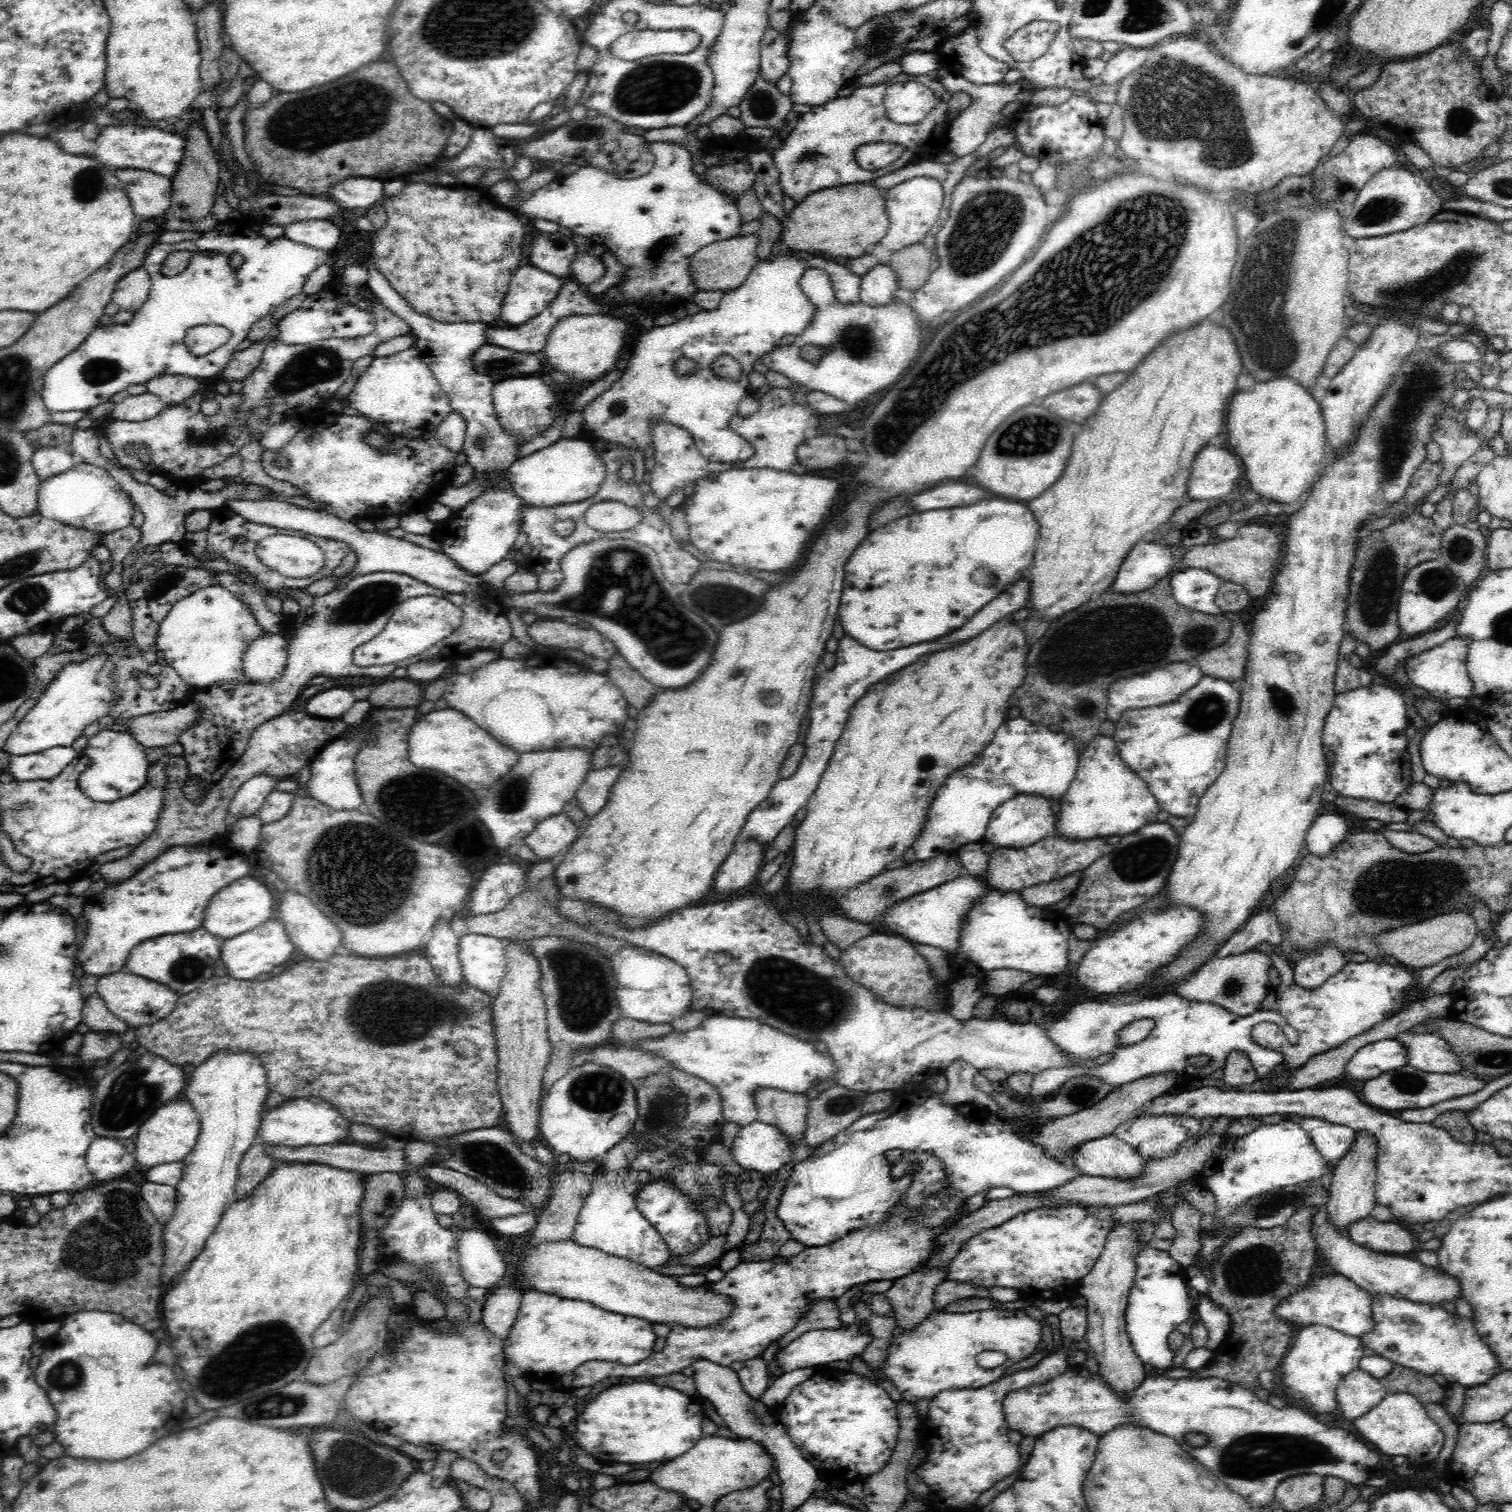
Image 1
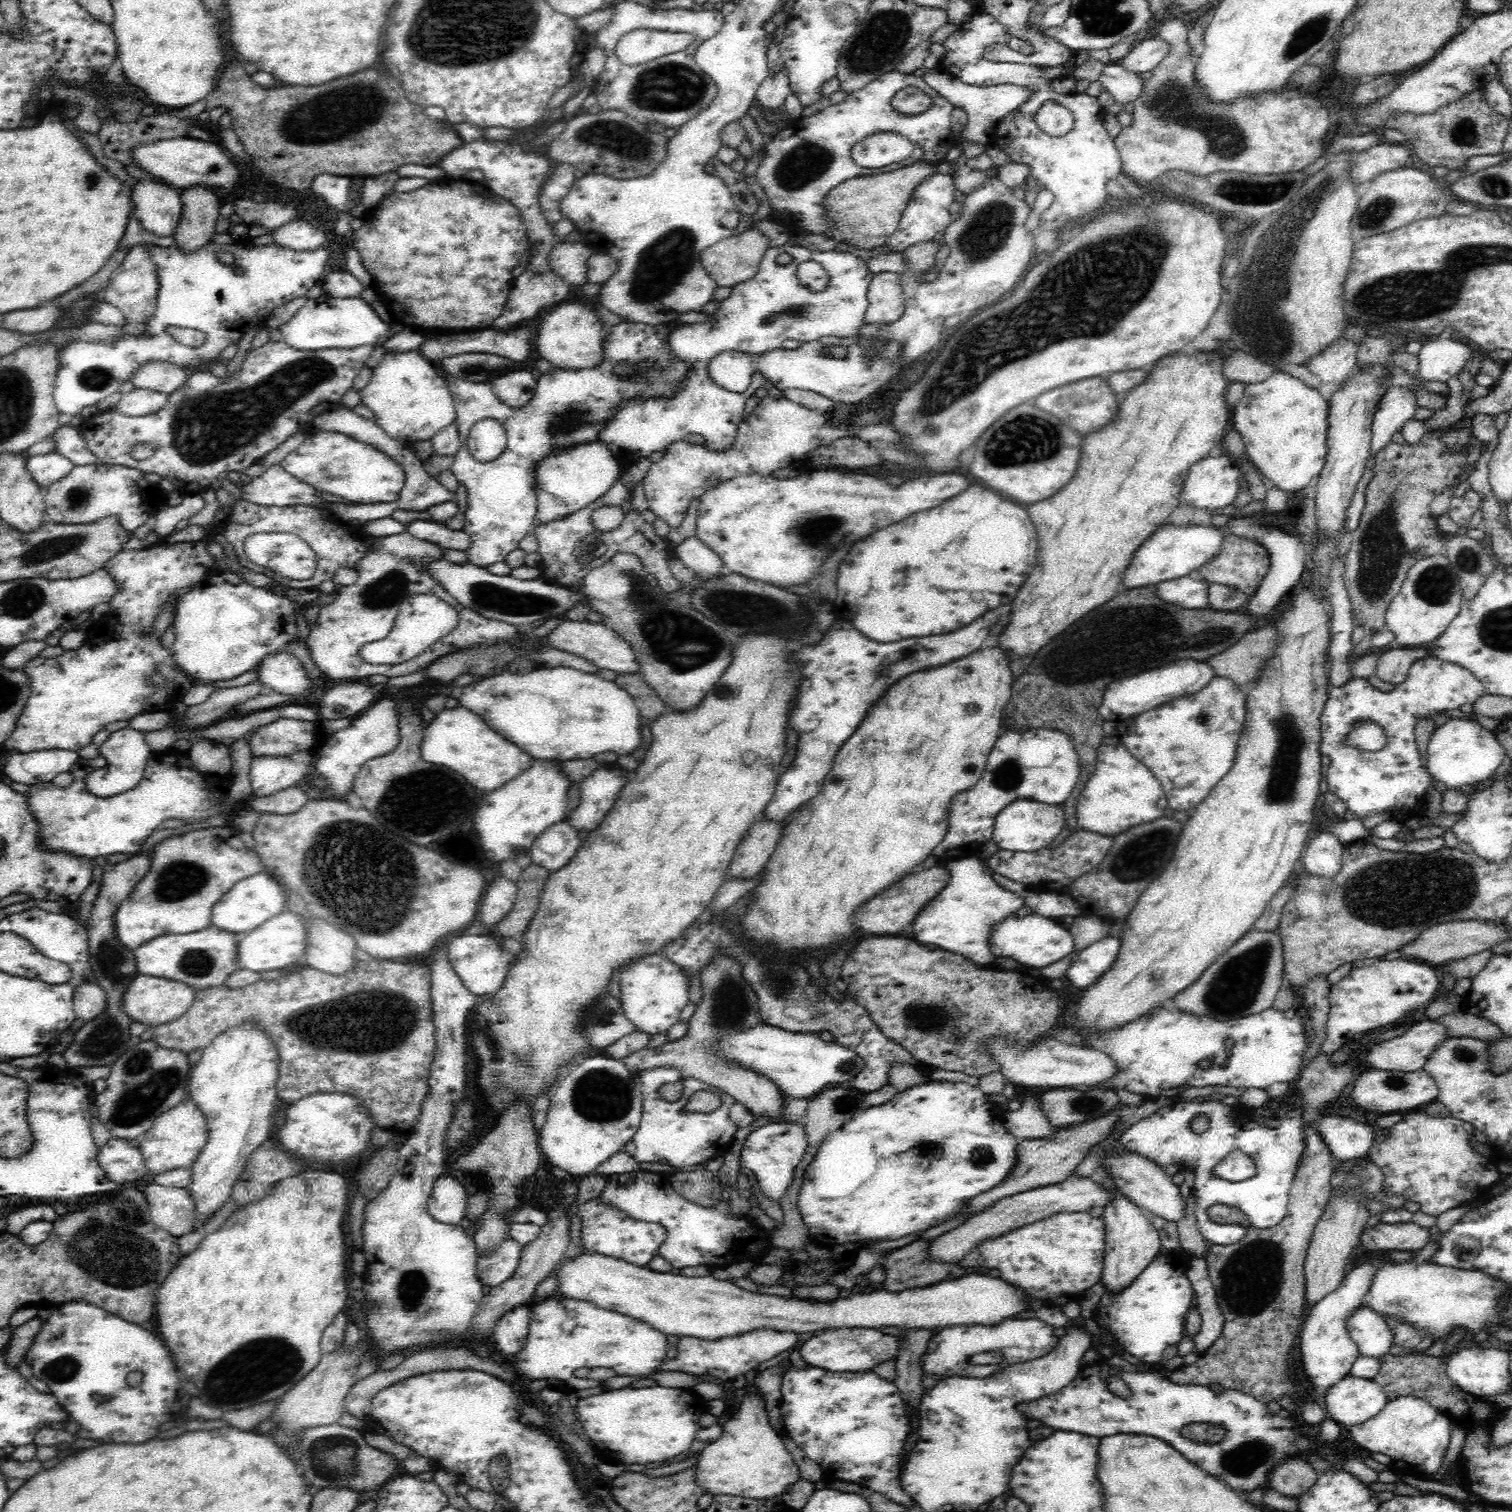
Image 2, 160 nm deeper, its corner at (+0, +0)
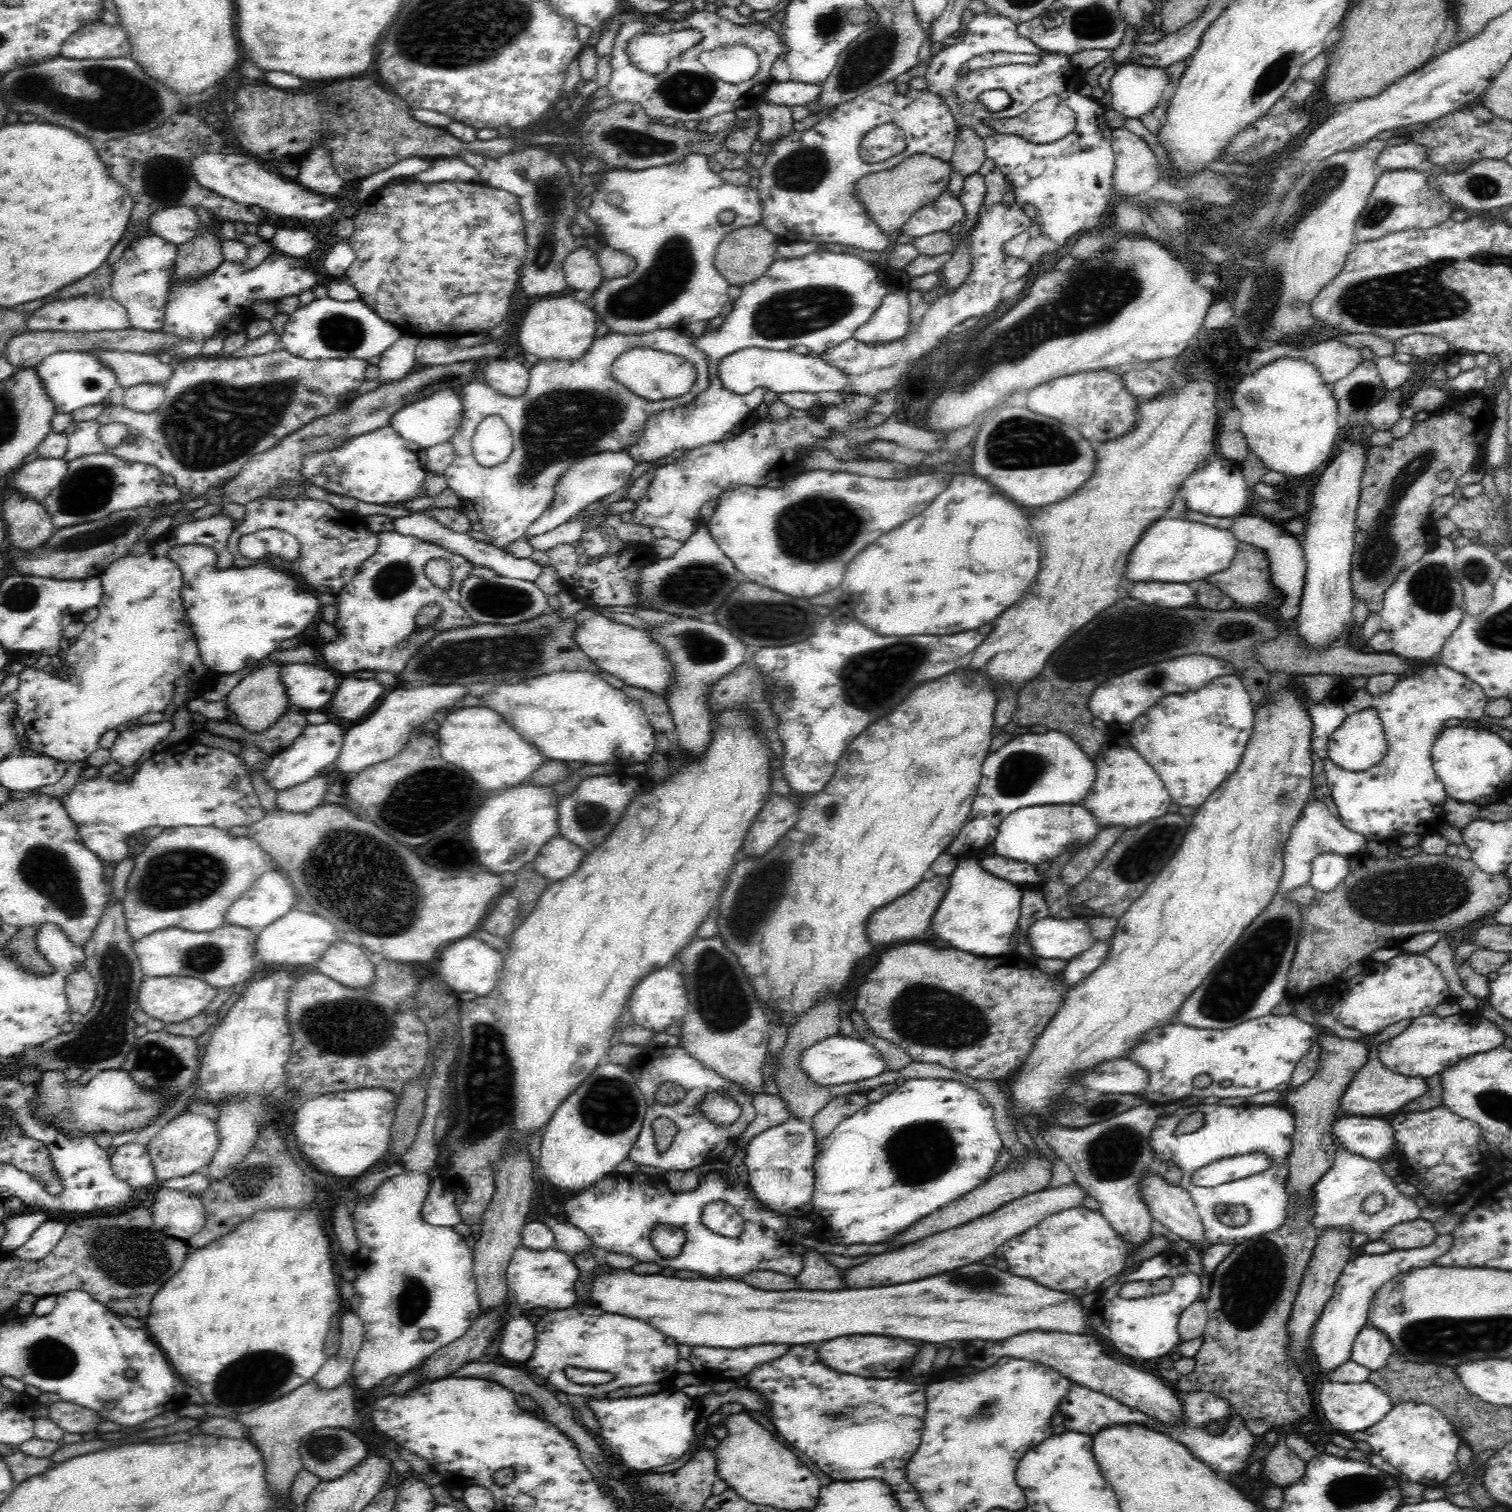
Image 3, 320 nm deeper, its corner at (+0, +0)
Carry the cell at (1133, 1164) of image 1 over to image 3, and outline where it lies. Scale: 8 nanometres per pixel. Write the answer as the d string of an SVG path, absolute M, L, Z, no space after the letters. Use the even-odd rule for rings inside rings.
M1154 1171L1141 1180L1139 1191L1152 1214L1153 1220L1158 1220L1170 1232L1178 1235L1180 1239L1190 1242L1192 1247L1197 1248L1201 1252L1209 1246L1209 1242L1207 1242L1205 1237L1202 1219L1196 1211L1193 1198L1186 1189L1183 1189L1180 1185L1168 1185L1164 1177L1156 1175Z

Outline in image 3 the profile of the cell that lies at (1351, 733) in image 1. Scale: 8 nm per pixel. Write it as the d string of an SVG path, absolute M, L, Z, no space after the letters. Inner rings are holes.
M1436 665L1436 666L1426 666L1421 670L1419 675L1415 677L1405 677L1400 678L1398 682L1384 694L1381 694L1379 697L1370 696L1370 693L1366 691L1366 689L1359 688L1357 690L1353 690L1350 685L1345 684L1343 681L1340 682L1336 687L1334 687L1328 695L1326 695L1322 700L1316 703L1310 703L1308 705L1308 715L1310 715L1310 721L1312 721L1312 734L1311 734L1311 744L1310 748L1314 755L1319 756L1322 760L1323 769L1326 775L1325 785L1330 789L1330 795L1332 796L1332 804L1334 804L1334 808L1336 808L1338 812L1338 819L1340 819L1340 823L1344 825L1344 827L1348 828L1349 831L1352 831L1356 834L1360 834L1361 837L1366 839L1366 842L1376 842L1380 844L1391 844L1398 843L1398 838L1404 836L1405 834L1418 834L1418 836L1425 837L1426 835L1432 835L1437 832L1438 828L1445 822L1443 818L1444 807L1447 801L1447 792L1445 791L1444 785L1442 781L1438 779L1434 769L1432 768L1431 761L1431 750L1434 742L1442 736L1442 731L1446 729L1444 724L1448 722L1448 720L1452 720L1452 718L1459 719L1470 719L1470 720L1478 720L1482 719L1485 714L1485 706L1489 701L1489 698L1484 694L1482 687L1472 682L1472 680L1466 678L1466 676L1461 675L1460 673L1453 671L1452 668L1448 668L1444 665ZM1366 709L1374 709L1376 713L1378 713L1378 717L1380 717L1380 721L1382 721L1382 729L1384 729L1384 734L1386 736L1386 741L1388 742L1388 748L1386 756L1384 760L1381 760L1376 766L1365 770L1364 772L1350 772L1344 771L1336 765L1328 758L1327 753L1327 743L1329 742L1329 737L1331 734L1344 722L1346 717L1350 715L1356 714L1357 712L1366 710Z

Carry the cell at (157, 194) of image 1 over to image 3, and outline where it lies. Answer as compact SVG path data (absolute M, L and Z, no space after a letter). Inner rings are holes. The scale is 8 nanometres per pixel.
M180 205L153 212L149 224L150 234L157 234L177 245L196 238L203 228L196 211Z

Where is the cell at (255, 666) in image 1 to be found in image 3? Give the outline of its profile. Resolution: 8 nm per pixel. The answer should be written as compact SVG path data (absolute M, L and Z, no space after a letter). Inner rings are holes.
M292 663L281 670L281 681L286 687L292 708L320 712L330 705L341 678L321 666Z

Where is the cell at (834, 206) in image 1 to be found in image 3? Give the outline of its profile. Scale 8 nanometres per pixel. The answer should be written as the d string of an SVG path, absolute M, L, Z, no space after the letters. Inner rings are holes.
M916 154L904 159L891 169L864 176L856 182L858 200L863 202L867 213L884 234L901 230L902 225L924 205L935 201L948 189L953 172L948 160L940 160L931 154Z

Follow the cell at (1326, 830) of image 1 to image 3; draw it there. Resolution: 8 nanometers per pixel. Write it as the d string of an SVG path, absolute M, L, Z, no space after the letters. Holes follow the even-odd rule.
M1322 853L1312 861L1311 881L1318 893L1332 892L1350 872L1349 859L1343 856Z

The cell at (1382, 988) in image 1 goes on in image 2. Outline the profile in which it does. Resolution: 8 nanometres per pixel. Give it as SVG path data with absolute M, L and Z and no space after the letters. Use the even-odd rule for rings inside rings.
M1377 959L1372 966L1354 968L1335 985L1330 986L1330 1012L1327 1037L1321 1052L1333 1054L1354 1034L1384 1028L1400 1018L1426 1008L1440 992L1438 968L1403 959L1385 961Z

